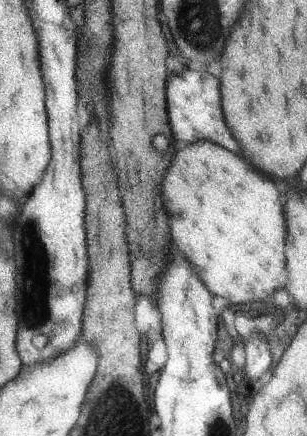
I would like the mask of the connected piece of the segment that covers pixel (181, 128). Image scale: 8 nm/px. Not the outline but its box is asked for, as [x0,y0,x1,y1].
[165,66,240,154]

